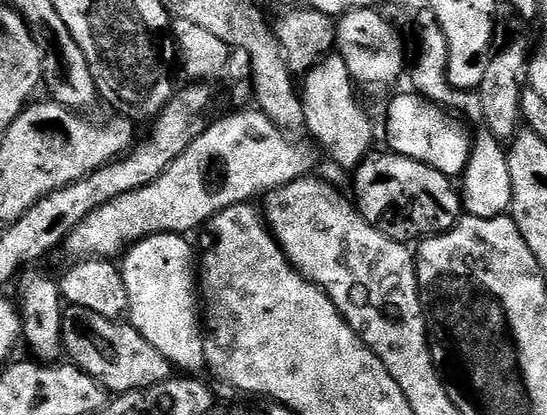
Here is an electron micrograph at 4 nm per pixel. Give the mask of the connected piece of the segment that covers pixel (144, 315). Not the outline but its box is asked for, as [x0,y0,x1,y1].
[122,233,205,373]

